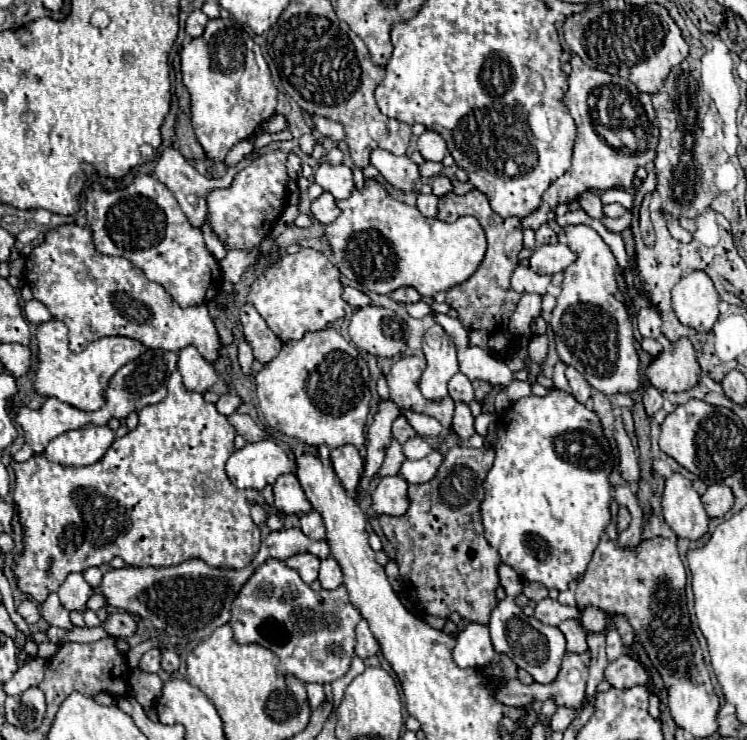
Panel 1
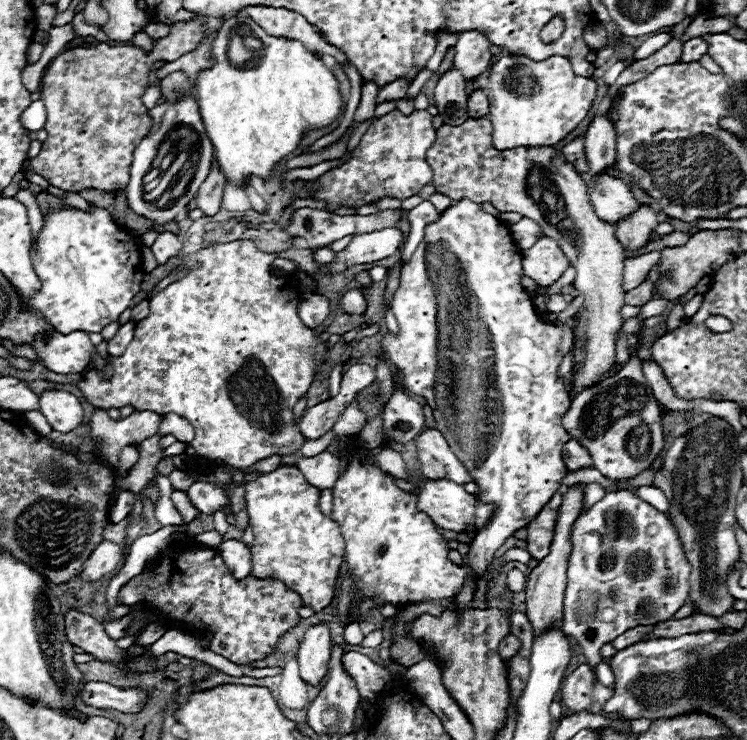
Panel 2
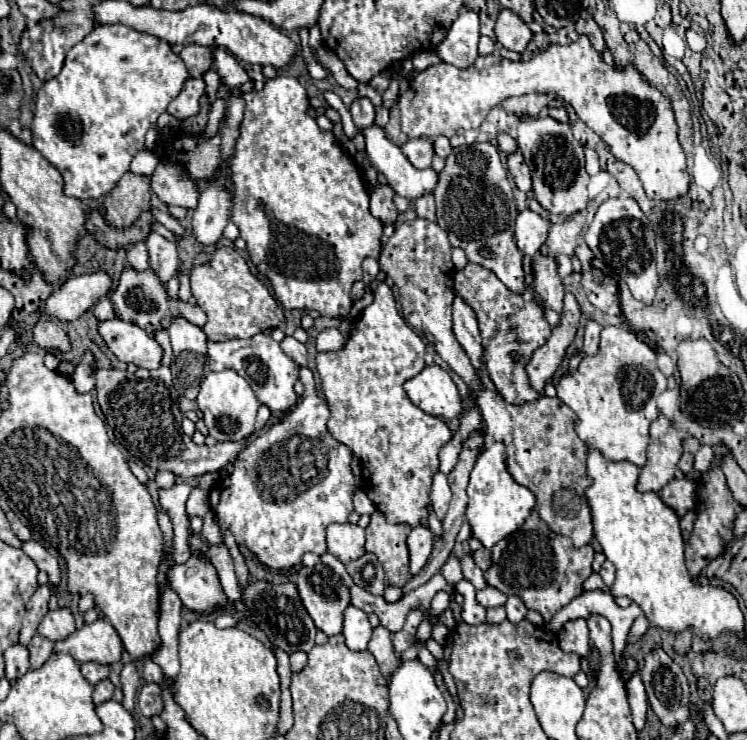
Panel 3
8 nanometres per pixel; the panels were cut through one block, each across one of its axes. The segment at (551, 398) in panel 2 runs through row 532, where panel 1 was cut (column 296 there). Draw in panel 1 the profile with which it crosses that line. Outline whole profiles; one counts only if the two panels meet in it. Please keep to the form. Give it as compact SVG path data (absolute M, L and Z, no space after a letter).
M282 474L274 484L274 504L286 516L290 514L304 514L310 512L312 506L296 478L296 474Z

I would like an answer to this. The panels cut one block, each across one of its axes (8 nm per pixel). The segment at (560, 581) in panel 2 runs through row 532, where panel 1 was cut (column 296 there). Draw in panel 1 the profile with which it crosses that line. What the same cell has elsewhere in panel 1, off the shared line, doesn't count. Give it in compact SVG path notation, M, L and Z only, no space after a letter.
M296 554L296 556L290 556L286 560L286 566L294 568L306 584L312 584L318 578L320 560L316 556L312 556L312 554Z

